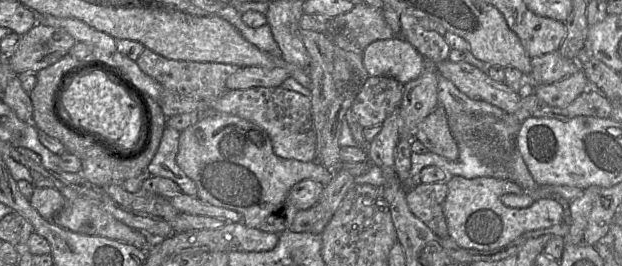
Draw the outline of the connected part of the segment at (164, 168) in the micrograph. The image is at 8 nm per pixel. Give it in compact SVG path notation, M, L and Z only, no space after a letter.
M166 127L159 148L149 164L151 176L169 178L180 187L181 191L191 196L198 195L196 183L179 167L176 157L179 151L181 132Z

